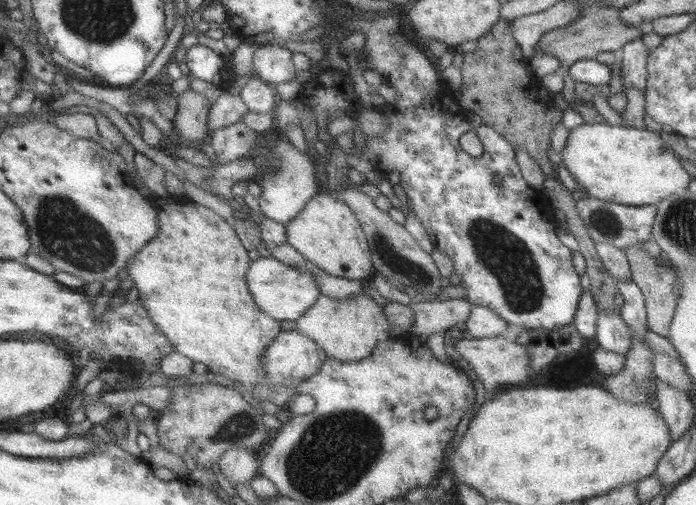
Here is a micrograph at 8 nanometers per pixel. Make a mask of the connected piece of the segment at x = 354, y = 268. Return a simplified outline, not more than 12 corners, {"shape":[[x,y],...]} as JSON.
{"shape":[[321,192],[287,228],[326,272],[375,273],[370,240],[348,202]]}

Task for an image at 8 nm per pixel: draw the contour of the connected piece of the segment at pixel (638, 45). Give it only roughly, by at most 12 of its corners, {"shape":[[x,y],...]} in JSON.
{"shape":[[641,38],[622,52],[624,88],[645,94],[649,48]]}

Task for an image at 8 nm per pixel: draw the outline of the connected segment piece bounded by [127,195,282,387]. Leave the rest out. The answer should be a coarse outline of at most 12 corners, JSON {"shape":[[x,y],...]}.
{"shape":[[190,197],[127,265],[178,352],[253,387],[282,321],[255,254]]}

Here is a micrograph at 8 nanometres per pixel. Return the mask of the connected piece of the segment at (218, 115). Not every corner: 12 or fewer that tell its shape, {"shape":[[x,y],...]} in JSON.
{"shape":[[226,92],[209,116],[212,131],[236,124],[250,112],[242,94]]}

